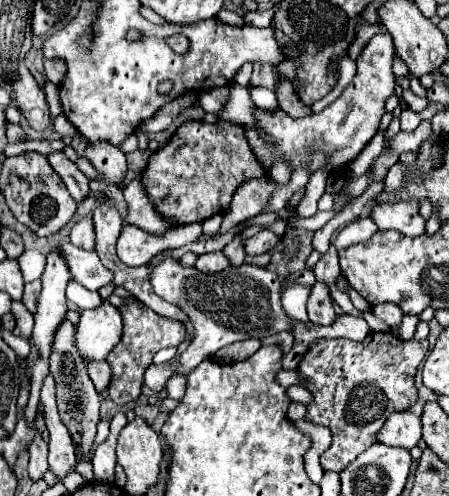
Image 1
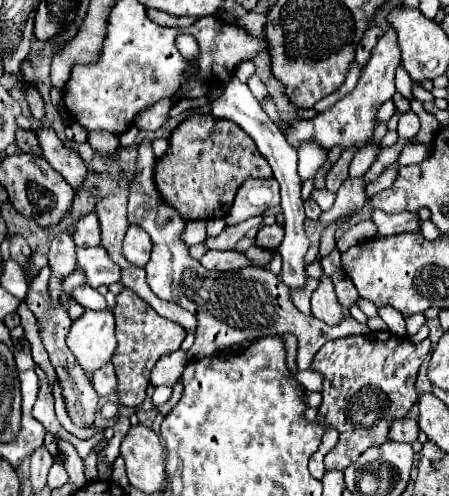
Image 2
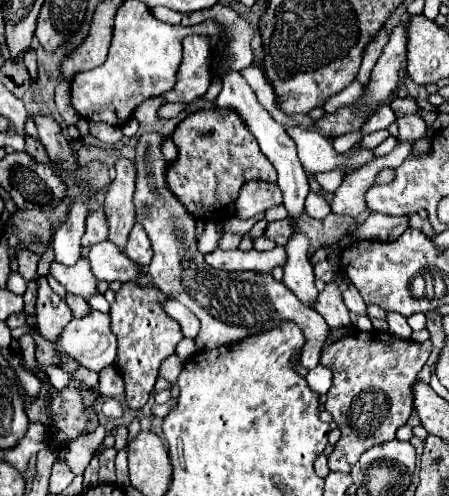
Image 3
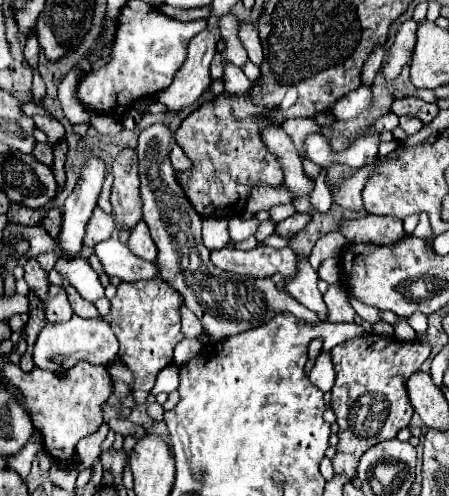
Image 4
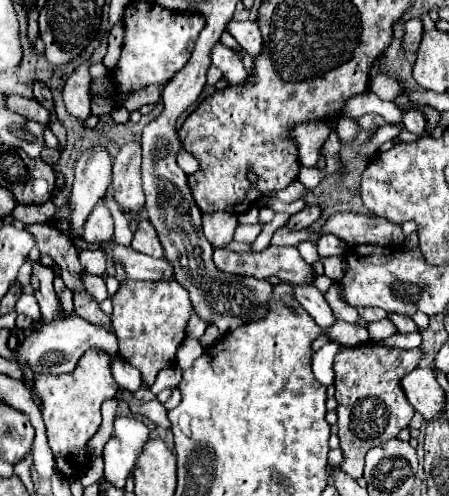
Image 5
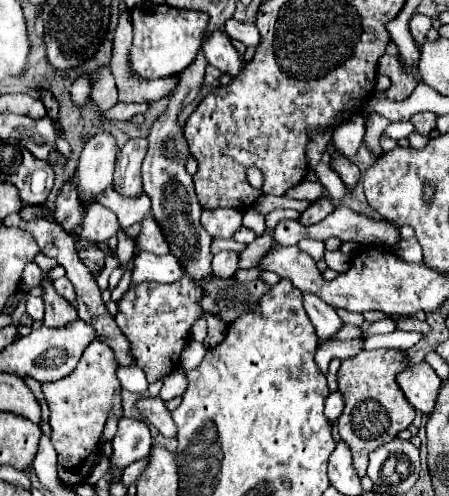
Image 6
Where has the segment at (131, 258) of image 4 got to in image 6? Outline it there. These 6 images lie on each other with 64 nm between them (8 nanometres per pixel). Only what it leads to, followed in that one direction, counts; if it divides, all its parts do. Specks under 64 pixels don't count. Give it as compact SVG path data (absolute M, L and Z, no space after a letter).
M136 252L132 256L131 286L140 282L176 282L184 276L178 260L172 254L156 256L150 252Z

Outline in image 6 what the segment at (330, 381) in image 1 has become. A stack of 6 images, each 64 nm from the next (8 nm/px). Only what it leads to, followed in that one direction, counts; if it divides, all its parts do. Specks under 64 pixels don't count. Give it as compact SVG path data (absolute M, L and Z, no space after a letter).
M360 350L356 356L342 360L338 370L338 390L344 396L344 412L338 418L340 438L348 444L352 452L352 466L360 478L366 476L368 454L394 440L398 432L408 428L414 420L416 410L408 400L404 400L404 392L396 384L396 376L410 364L408 356L402 350Z

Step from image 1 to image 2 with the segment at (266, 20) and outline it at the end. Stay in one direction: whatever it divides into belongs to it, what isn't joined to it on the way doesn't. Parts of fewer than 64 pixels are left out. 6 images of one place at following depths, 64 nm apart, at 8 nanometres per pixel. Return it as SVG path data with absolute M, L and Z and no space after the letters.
M246 12L240 20L238 26L246 28L250 34L262 34L266 28L266 14L258 14L258 12Z

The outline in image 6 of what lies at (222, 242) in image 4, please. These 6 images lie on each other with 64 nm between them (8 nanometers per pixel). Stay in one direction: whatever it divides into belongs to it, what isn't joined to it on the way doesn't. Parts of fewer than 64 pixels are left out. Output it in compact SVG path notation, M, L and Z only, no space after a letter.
M216 208L202 212L202 226L212 238L232 238L242 226L242 212L232 208Z

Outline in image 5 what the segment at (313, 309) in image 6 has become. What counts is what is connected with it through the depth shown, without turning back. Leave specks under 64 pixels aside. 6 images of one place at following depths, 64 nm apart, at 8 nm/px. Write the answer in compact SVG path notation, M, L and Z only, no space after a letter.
M306 282L306 284L298 284L298 286L292 286L294 288L294 296L296 300L302 304L302 308L314 318L314 322L320 326L320 328L330 328L336 318L330 310L330 306L326 304L322 292L314 286L314 282Z

